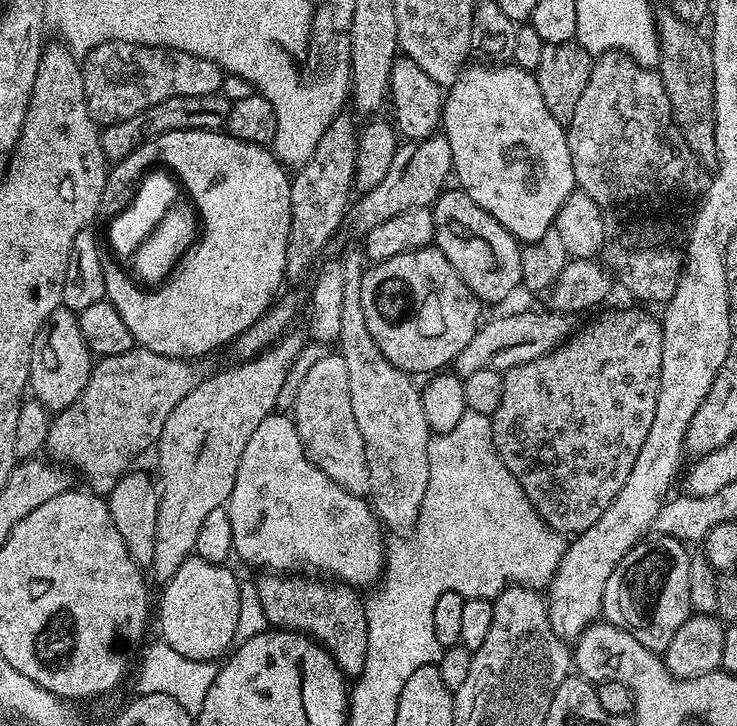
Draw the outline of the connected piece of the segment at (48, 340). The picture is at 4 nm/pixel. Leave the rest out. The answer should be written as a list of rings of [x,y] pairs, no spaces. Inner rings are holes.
[[[63,306],[56,308],[34,338],[28,375],[31,395],[37,402],[47,406],[49,413],[60,412],[78,399],[82,390],[86,390],[93,363],[94,357],[86,346],[86,338],[82,338],[79,315]]]

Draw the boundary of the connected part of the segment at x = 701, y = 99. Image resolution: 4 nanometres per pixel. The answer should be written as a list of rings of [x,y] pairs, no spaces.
[[[670,10],[657,11],[656,30],[660,33],[660,63],[658,71],[662,86],[670,98],[672,121],[680,128],[686,146],[690,146],[697,161],[715,161],[716,139],[714,138],[714,62],[712,45],[699,36],[691,24],[682,22]]]

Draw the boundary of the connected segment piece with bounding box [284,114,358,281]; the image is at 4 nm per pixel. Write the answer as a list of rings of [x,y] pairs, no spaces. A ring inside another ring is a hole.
[[[341,114],[326,126],[326,134],[318,142],[310,162],[295,169],[290,186],[290,234],[286,246],[285,277],[300,280],[313,271],[312,262],[332,240],[332,235],[345,223],[353,199],[356,178],[358,124]],[[352,196],[352,197],[351,197]],[[349,199],[349,200],[348,200]],[[312,268],[312,269],[311,269]]]

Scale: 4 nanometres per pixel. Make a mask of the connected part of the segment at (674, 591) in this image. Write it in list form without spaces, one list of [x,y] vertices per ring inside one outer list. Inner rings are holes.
[[[653,535],[635,544],[616,563],[610,578],[604,583],[605,621],[632,631],[634,638],[651,652],[663,654],[670,646],[670,638],[693,615],[690,602],[690,562],[685,541],[669,536]]]

